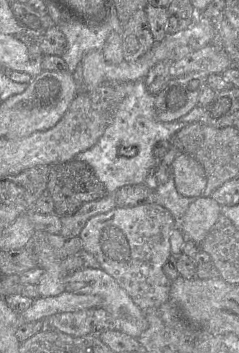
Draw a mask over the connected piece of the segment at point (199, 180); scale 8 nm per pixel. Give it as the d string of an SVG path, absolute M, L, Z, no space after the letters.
M179 152L170 166L175 186L185 197L202 196L207 179L202 165L191 156Z

